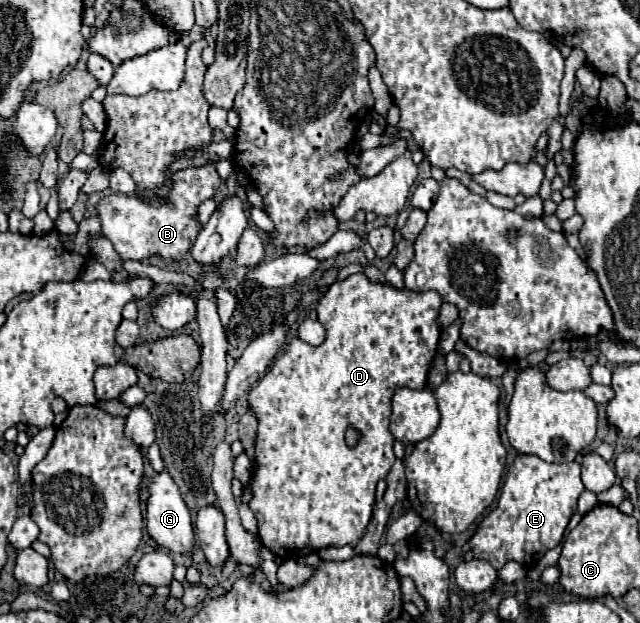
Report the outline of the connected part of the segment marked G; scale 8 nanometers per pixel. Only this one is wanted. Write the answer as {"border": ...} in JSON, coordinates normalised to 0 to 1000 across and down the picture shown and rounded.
{"border":[[[259,758],[244,761],[234,777],[234,799],[228,809],[228,838],[231,838],[231,854],[244,867],[244,873],[250,873],[275,889],[297,889],[306,883],[300,822],[291,812],[291,806],[284,803],[278,780]]]}

